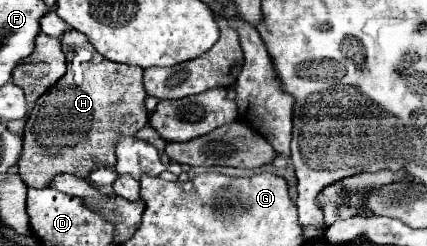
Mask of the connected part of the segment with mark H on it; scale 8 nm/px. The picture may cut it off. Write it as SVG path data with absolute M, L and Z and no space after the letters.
M74 29L64 33L60 41L68 71L30 111L24 127L24 147L18 159L18 173L24 183L34 189L48 187L52 179L62 173L88 177L100 167L114 169L114 139L118 139L120 133L134 135L148 123L142 67L104 59L86 35Z

